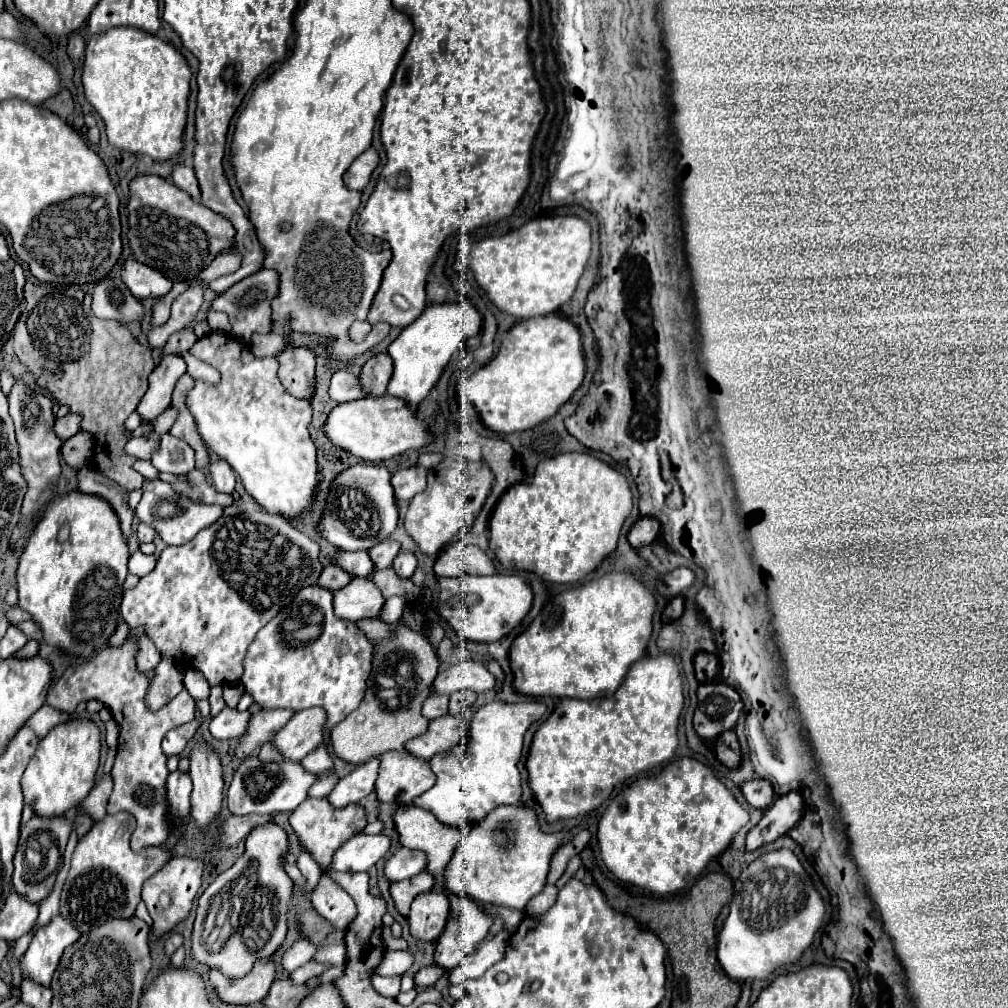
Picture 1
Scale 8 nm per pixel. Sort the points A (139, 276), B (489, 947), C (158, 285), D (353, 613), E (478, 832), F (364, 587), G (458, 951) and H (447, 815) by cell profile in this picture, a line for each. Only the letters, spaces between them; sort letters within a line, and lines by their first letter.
A C
B
D F
E
G
H

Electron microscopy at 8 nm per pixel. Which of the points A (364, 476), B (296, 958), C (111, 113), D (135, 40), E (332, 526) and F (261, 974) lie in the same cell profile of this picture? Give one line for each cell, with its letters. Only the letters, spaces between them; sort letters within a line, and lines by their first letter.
A E
B
C D
F

